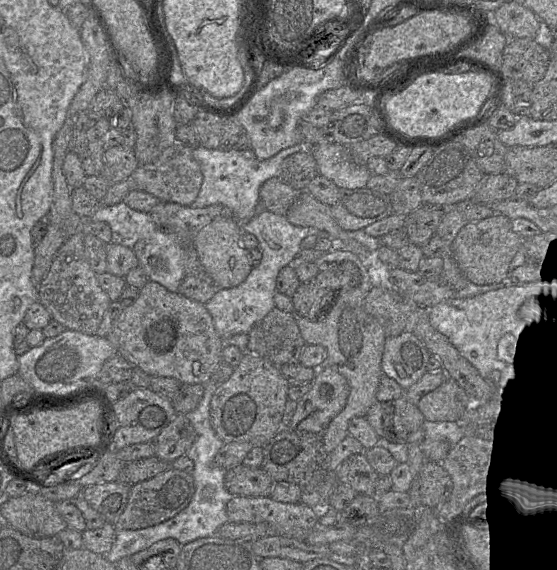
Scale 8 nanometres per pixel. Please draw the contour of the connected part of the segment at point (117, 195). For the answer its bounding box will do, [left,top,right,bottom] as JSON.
[99,142,203,206]

